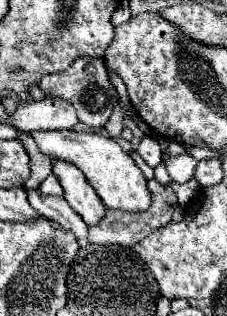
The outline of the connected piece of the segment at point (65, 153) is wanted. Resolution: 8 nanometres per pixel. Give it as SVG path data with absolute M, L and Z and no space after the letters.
M34 131L34 141L40 151L50 159L68 159L74 163L96 189L98 197L108 209L120 209L128 213L142 213L150 207L150 189L142 171L136 167L132 157L112 139L98 133L74 133L74 131Z

